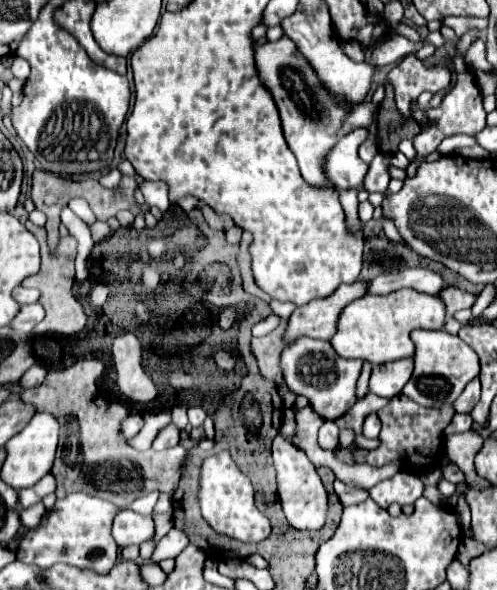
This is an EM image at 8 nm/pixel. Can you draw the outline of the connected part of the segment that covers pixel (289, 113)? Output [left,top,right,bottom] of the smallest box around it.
[254,37,377,185]

